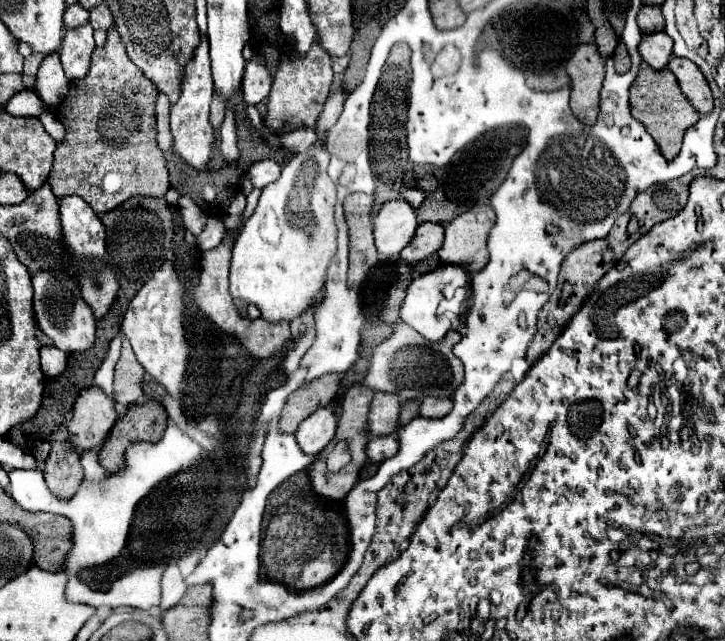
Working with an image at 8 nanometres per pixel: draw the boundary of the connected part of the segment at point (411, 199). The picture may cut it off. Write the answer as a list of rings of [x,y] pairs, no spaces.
[[[405,189],[405,191],[403,191],[403,199],[405,199],[413,209],[417,209],[417,207],[423,203],[425,193],[419,191],[419,189]]]

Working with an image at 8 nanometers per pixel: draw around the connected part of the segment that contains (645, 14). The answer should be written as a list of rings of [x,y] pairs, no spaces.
[[[641,7],[639,15],[637,15],[637,23],[643,31],[643,35],[651,35],[651,33],[657,33],[657,31],[663,31],[663,15],[661,15],[661,7]]]

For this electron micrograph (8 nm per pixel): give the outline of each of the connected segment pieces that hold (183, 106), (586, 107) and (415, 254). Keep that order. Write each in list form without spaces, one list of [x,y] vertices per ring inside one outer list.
[[[201,34],[201,41],[185,65],[185,73],[181,79],[181,97],[171,107],[171,133],[175,139],[175,151],[195,169],[205,169],[207,161],[211,159],[211,145],[215,141],[213,127],[209,125],[210,105],[213,96],[213,79],[211,60],[209,56],[209,42],[205,34]]]
[[[593,43],[575,49],[573,57],[567,61],[567,75],[571,77],[571,109],[575,117],[589,125],[595,123],[605,65]]]
[[[421,223],[409,241],[409,245],[401,251],[401,261],[415,265],[417,261],[423,261],[437,253],[437,249],[443,245],[443,225],[437,223]]]

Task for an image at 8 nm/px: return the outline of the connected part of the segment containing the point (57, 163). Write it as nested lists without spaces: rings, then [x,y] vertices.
[[[115,27],[107,31],[107,41],[103,47],[95,47],[89,73],[79,79],[71,81],[71,89],[65,101],[57,107],[55,115],[63,123],[67,135],[55,149],[53,169],[49,173],[49,185],[57,197],[65,195],[79,195],[83,197],[91,209],[101,215],[133,195],[145,197],[163,197],[169,189],[169,175],[165,167],[165,157],[157,147],[157,119],[155,119],[155,101],[159,89],[139,71],[137,65],[129,59],[121,35]]]

